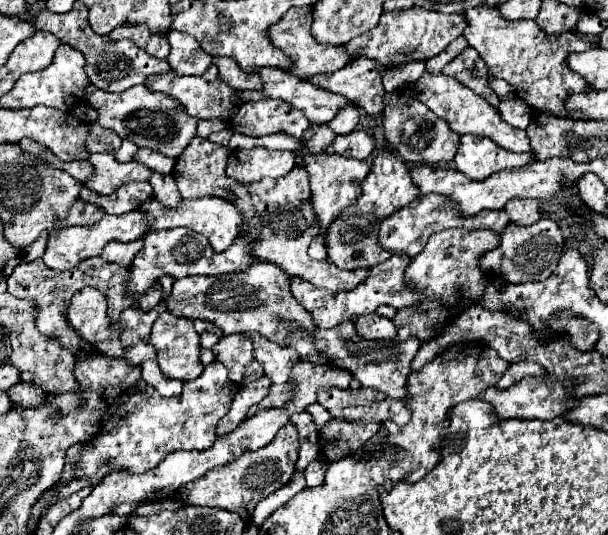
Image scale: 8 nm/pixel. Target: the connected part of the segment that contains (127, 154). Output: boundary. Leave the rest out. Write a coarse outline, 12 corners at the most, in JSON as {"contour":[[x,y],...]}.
{"contour":[[123,140],[114,156],[119,162],[133,159],[138,147]]}

